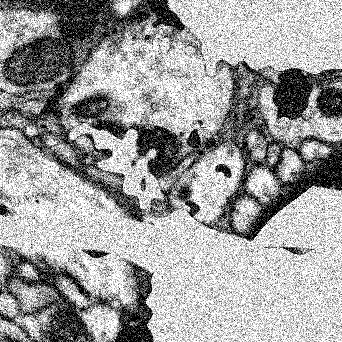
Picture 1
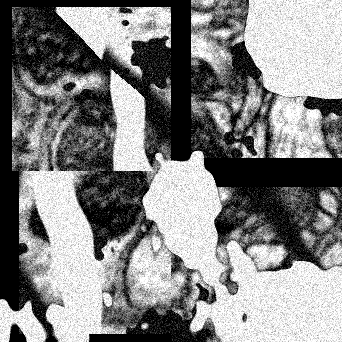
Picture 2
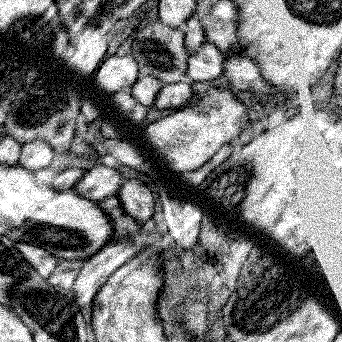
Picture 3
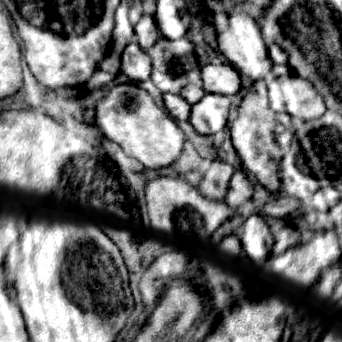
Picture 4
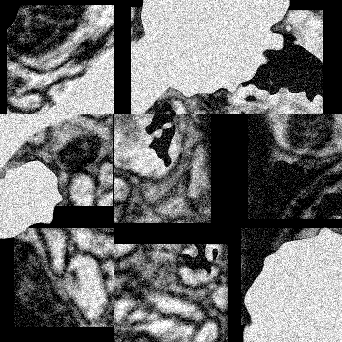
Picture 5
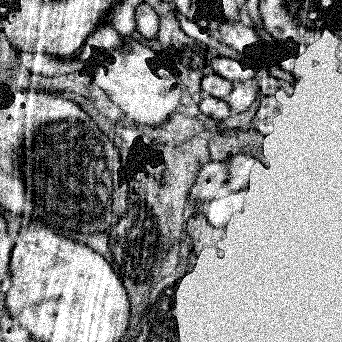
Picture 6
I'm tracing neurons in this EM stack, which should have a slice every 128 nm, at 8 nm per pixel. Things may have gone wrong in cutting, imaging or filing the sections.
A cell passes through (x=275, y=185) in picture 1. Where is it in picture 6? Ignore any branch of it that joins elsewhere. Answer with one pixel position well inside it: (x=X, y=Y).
(x=214, y=86)

